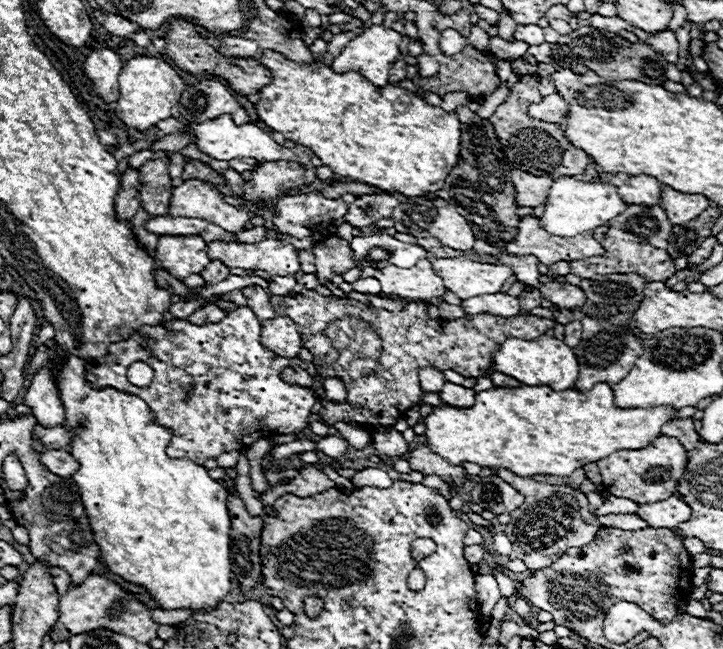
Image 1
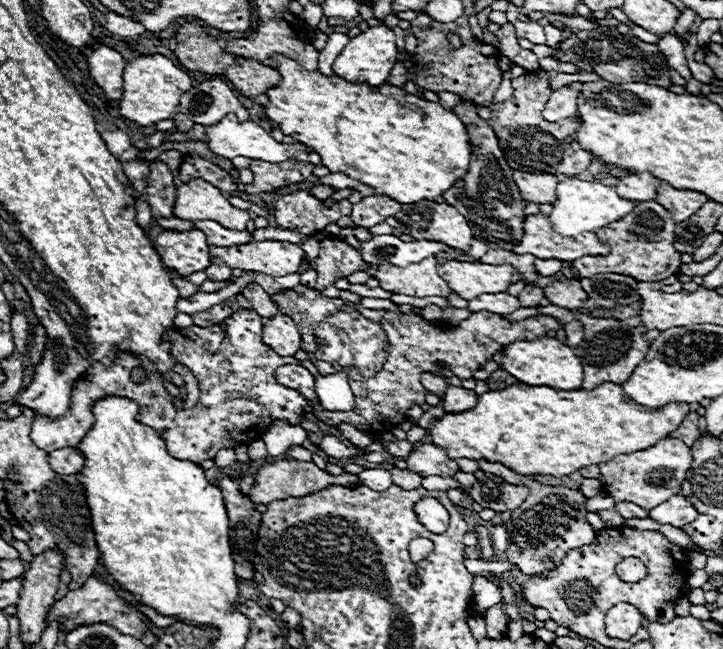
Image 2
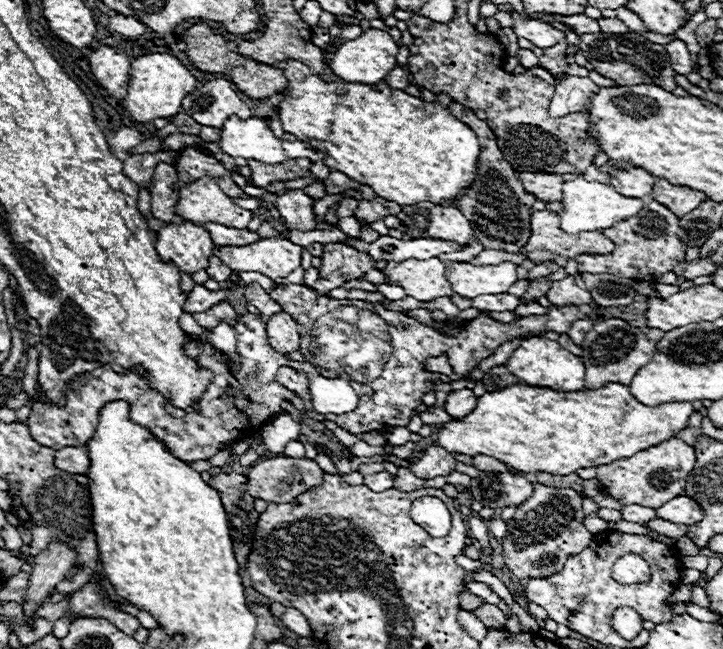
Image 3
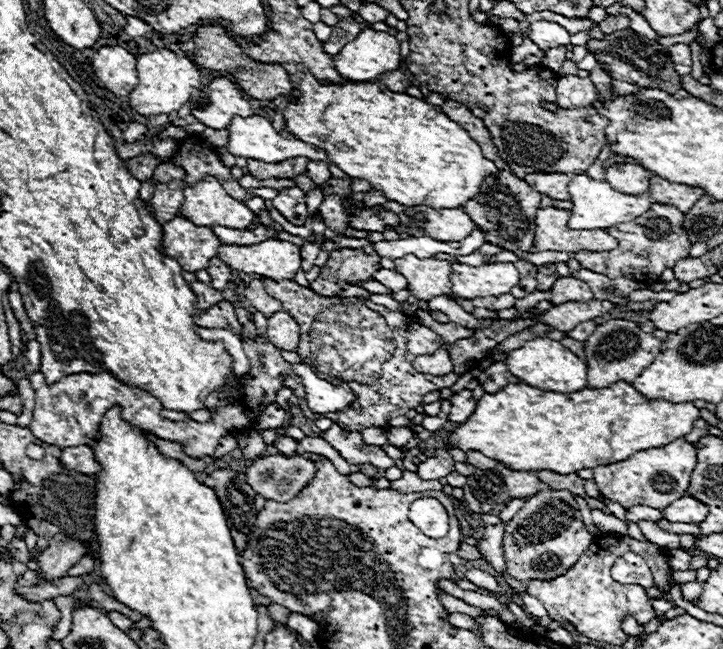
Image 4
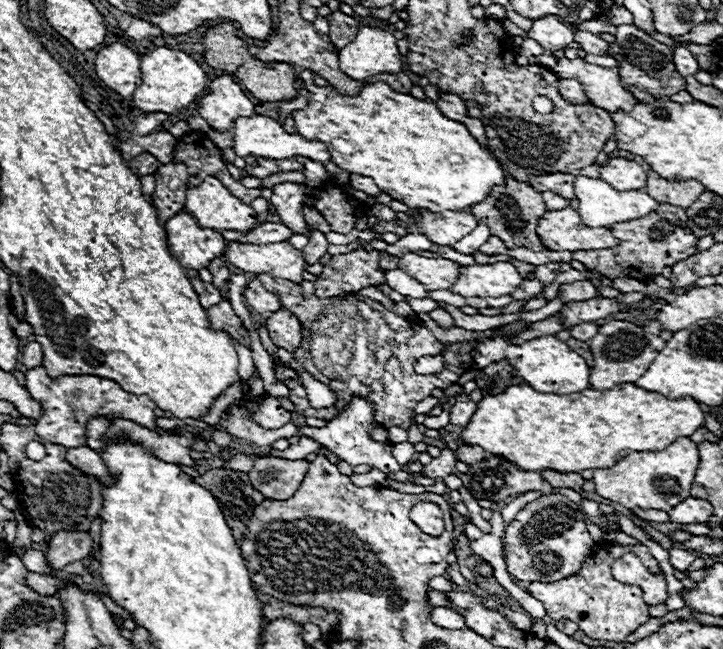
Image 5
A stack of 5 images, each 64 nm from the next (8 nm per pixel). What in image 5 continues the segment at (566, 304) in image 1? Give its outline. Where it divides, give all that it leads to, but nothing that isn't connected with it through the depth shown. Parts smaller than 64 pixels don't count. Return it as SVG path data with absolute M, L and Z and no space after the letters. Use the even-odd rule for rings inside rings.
M578 280L578 282L572 282L572 284L562 284L560 286L560 292L558 292L558 298L568 304L568 302L582 302L582 300L590 300L590 298L596 298L596 288L588 282L588 280Z

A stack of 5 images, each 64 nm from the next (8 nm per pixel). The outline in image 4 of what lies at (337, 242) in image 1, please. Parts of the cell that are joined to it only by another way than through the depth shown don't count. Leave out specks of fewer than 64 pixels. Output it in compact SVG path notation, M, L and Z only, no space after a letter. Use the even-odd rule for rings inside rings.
M340 248L328 252L328 262L320 268L320 276L310 284L316 294L336 296L346 284L370 280L380 270L380 258L364 250Z

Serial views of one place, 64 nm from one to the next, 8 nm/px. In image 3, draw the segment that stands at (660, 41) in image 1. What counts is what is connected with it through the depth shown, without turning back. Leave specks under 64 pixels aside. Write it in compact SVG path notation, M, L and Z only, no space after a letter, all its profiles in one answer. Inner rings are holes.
M674 38L672 42L664 44L664 48L666 48L666 54L670 56L672 70L682 76L688 76L692 72L692 60L690 60L690 52L686 50L686 44L682 40Z

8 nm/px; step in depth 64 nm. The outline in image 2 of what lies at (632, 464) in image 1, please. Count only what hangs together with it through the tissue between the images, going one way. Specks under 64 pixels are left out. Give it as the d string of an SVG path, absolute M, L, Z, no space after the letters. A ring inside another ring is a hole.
M662 438L646 450L638 450L634 454L620 454L614 456L610 462L602 462L598 466L600 466L600 480L614 500L626 500L642 508L652 508L658 506L658 502L666 502L670 496L680 492L680 484L690 464L692 454L682 440Z

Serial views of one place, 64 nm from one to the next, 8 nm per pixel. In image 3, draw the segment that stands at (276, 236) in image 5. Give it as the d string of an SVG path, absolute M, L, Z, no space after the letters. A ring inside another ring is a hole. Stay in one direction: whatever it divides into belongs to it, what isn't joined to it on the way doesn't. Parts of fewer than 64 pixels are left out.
M206 222L202 226L206 226L206 230L216 246L246 246L250 242L258 242L258 238L260 238L258 232L226 228L226 226L216 224L216 222Z

